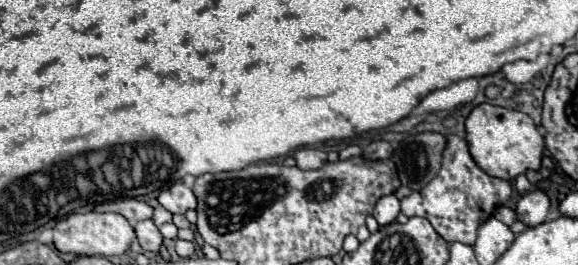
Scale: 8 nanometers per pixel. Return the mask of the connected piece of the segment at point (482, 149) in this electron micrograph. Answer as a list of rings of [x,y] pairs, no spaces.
[[[481,103],[465,119],[465,131],[467,131],[465,139],[473,161],[487,175],[513,181],[519,173],[541,167],[543,137],[539,135],[533,119],[521,111]]]

